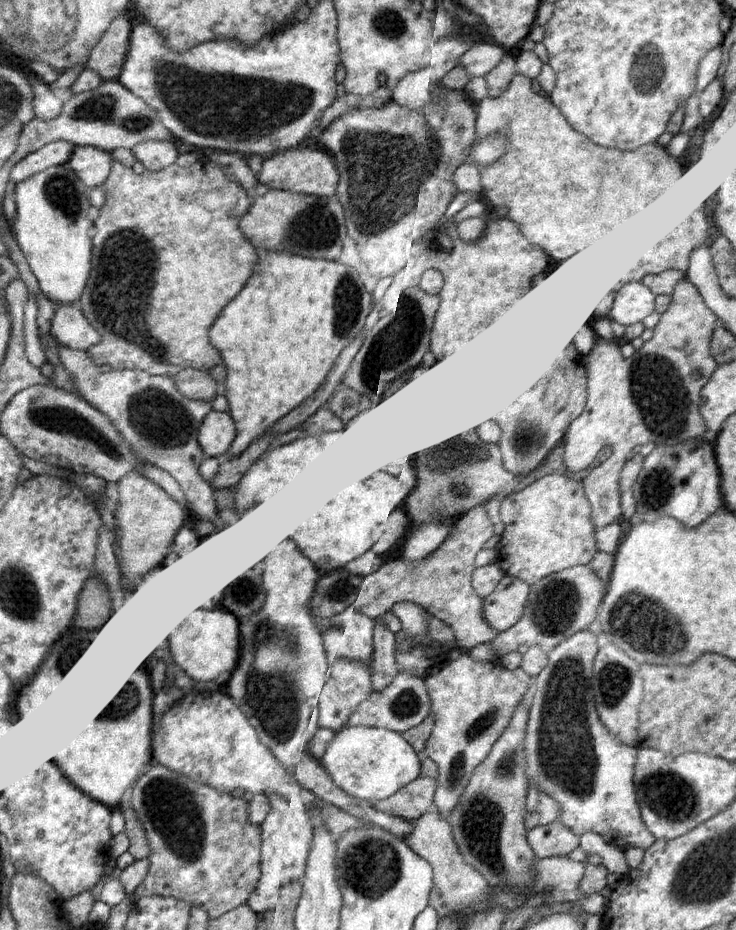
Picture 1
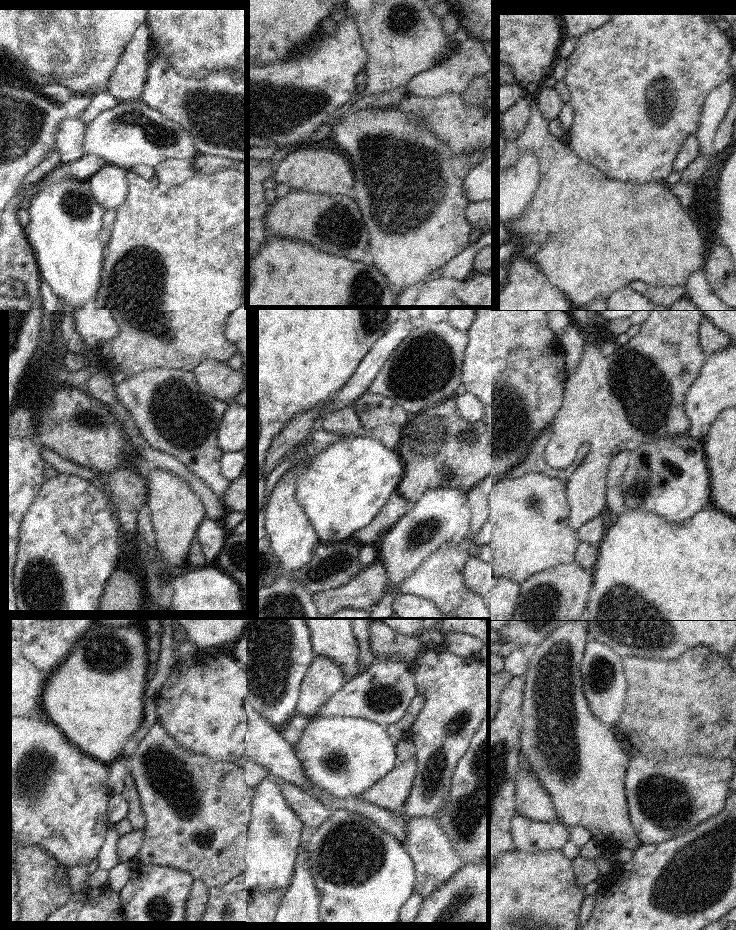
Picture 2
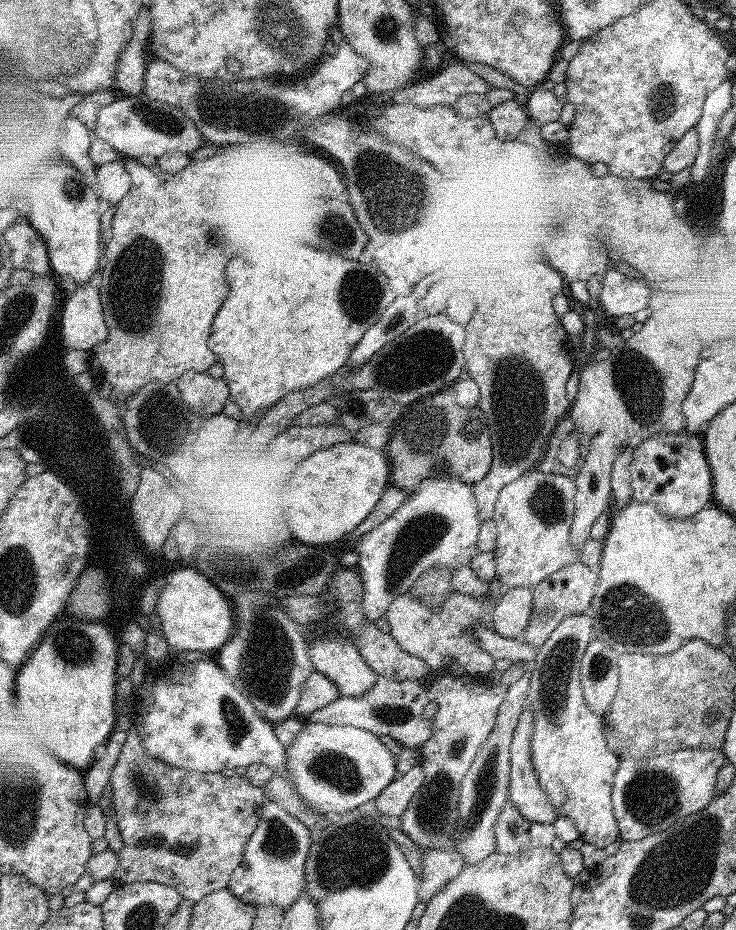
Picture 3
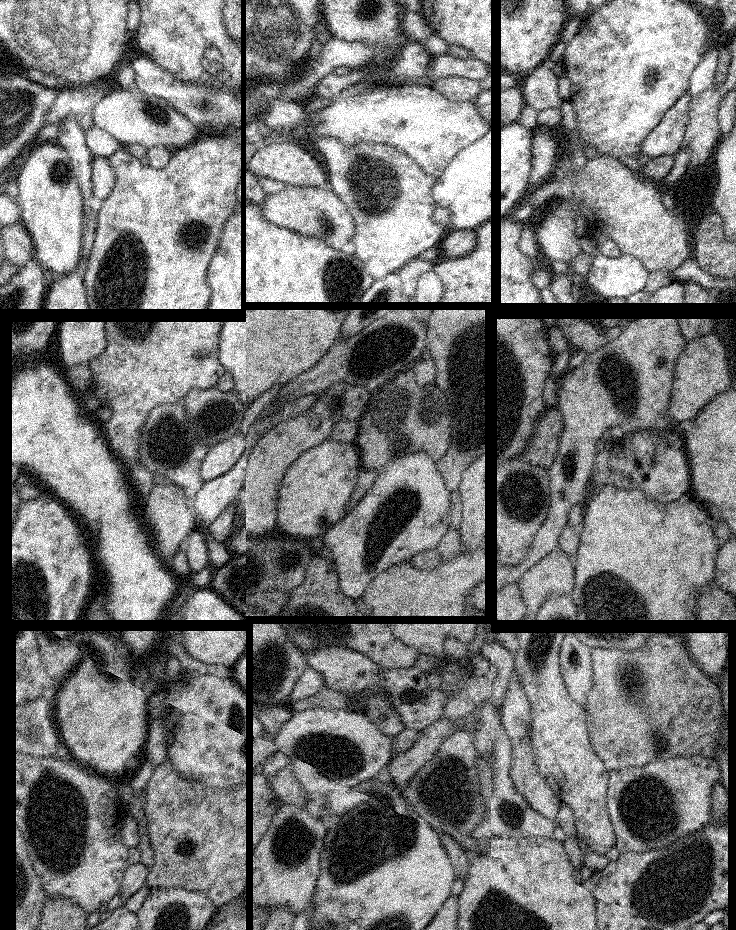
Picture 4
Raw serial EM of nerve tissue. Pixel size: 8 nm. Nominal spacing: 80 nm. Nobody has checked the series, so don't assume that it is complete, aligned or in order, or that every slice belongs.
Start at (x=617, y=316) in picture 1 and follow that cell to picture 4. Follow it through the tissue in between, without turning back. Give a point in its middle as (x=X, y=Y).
(x=620, y=277)

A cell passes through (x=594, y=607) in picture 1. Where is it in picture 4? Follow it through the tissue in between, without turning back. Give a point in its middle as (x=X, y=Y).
(x=557, y=575)

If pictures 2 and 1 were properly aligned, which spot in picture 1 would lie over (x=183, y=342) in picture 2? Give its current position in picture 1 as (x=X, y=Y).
(x=158, y=347)

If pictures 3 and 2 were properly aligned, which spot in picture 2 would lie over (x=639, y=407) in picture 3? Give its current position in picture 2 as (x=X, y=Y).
(x=638, y=409)

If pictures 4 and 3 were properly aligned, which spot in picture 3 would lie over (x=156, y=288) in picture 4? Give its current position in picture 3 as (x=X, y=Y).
(x=166, y=287)

